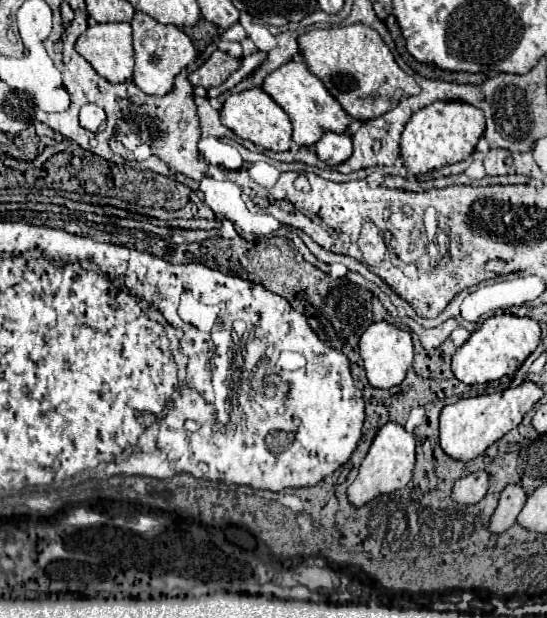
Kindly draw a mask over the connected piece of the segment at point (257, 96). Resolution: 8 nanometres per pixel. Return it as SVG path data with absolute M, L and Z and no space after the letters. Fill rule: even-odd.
M249 89L237 95L231 95L221 109L221 123L229 127L237 137L247 139L269 151L287 151L291 147L291 123L287 113L263 91Z

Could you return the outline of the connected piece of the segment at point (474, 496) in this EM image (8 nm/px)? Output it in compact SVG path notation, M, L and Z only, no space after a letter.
M477 471L477 473L471 473L467 477L461 477L453 485L451 499L455 499L455 503L475 505L485 497L487 487L489 487L489 475L483 471Z

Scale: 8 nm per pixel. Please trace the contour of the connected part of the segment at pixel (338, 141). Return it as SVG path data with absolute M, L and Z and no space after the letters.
M325 133L317 147L317 155L321 161L325 161L327 165L335 167L339 163L345 163L351 157L351 135L343 133Z

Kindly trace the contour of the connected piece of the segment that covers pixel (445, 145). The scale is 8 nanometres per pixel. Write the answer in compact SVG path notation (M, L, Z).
M435 101L413 113L401 135L401 157L409 173L425 175L443 165L465 161L485 131L483 111L463 101Z

